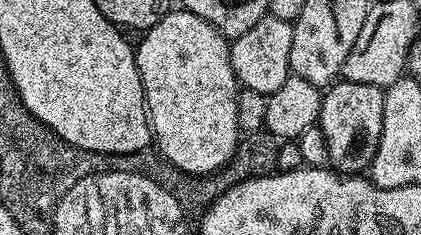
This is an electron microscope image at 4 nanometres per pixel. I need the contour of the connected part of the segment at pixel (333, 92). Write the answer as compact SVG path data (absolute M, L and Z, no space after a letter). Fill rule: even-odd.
M335 81L322 95L316 125L328 140L329 165L340 174L361 175L376 156L376 148L380 144L380 132L384 128L383 87Z

